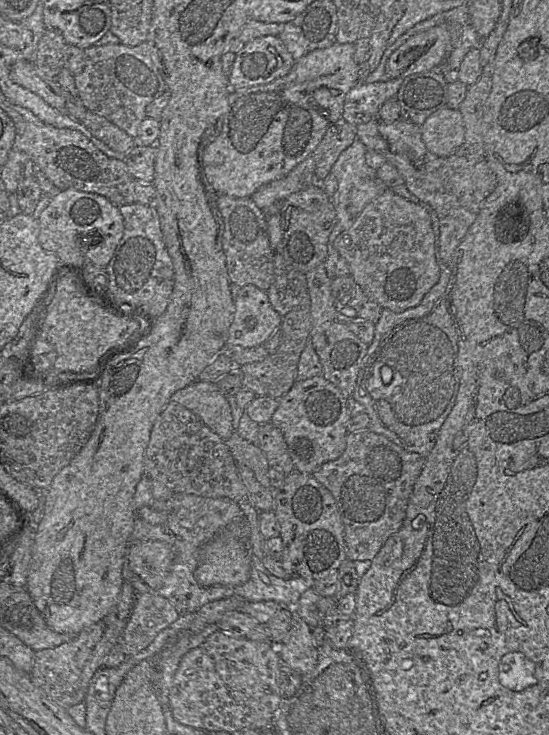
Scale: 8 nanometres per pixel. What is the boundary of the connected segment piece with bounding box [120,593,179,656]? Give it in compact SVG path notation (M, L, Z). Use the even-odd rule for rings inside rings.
M151 593L138 594L120 638L126 654L131 656L144 650L178 617L179 613L166 598Z

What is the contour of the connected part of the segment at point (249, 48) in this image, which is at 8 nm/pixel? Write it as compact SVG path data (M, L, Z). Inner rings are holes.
M261 36L245 43L237 53L228 83L232 90L268 84L286 75L294 63L279 36Z

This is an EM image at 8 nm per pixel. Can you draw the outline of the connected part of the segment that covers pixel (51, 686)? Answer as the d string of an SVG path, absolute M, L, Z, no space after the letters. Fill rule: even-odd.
M103 620L98 621L75 635L70 641L55 648L35 652L30 676L32 682L41 688L49 699L63 708L69 708L85 698L85 691L80 687L80 676L94 646L103 637L106 629Z

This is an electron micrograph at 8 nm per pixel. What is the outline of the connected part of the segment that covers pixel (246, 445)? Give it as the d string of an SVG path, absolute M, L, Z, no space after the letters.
M235 431L225 442L236 464L243 464L250 468L257 481L263 487L271 488L268 478L270 467L262 450L253 443L243 439Z

